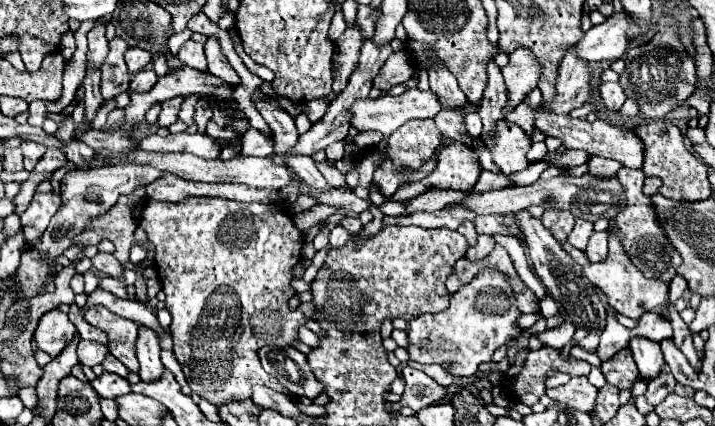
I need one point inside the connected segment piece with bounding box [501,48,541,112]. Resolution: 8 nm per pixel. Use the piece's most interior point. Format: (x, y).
(521, 73)

